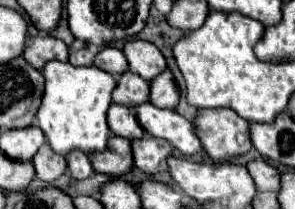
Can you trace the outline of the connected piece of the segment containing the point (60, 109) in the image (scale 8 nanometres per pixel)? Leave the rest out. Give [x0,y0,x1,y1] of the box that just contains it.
[36,61,116,155]

